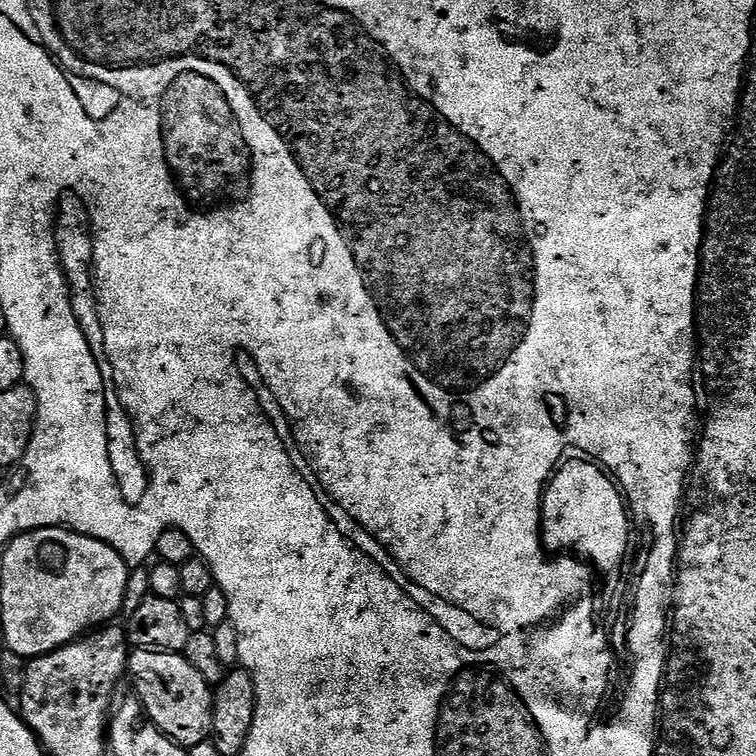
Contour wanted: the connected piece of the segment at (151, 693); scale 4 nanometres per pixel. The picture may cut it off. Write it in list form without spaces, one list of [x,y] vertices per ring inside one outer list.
[[[137,648],[129,655],[127,675],[136,683],[139,703],[149,720],[181,746],[193,746],[213,735],[213,685],[208,684],[179,652],[155,652]]]

